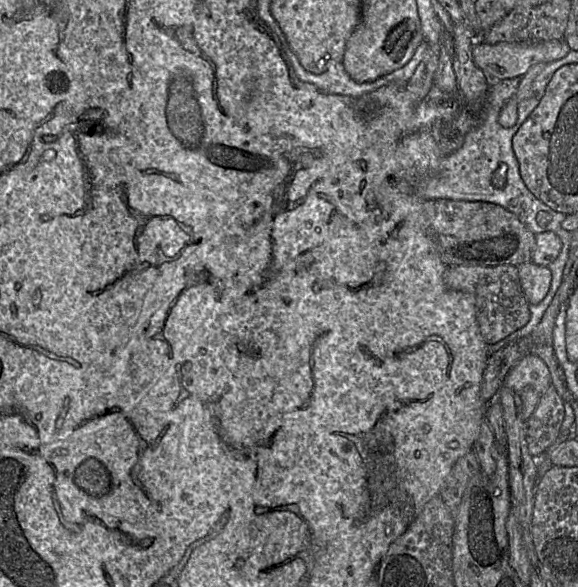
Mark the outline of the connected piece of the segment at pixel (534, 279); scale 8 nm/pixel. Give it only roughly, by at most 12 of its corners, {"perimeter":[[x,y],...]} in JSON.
{"perimeter":[[548,266],[517,267],[526,299],[539,303],[552,281]]}

